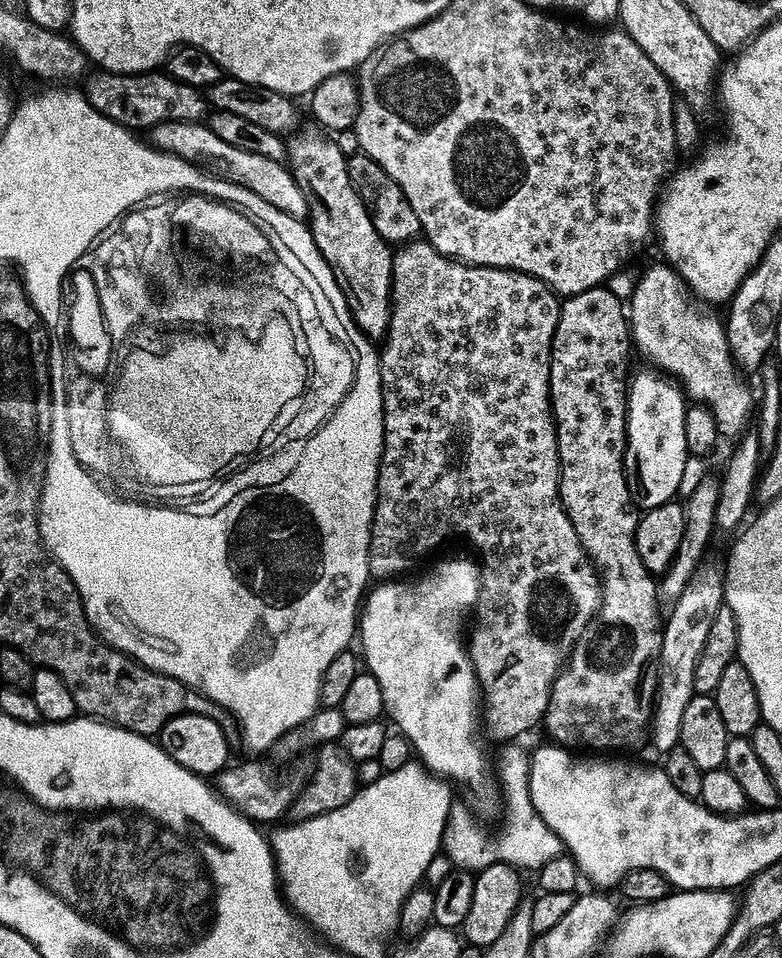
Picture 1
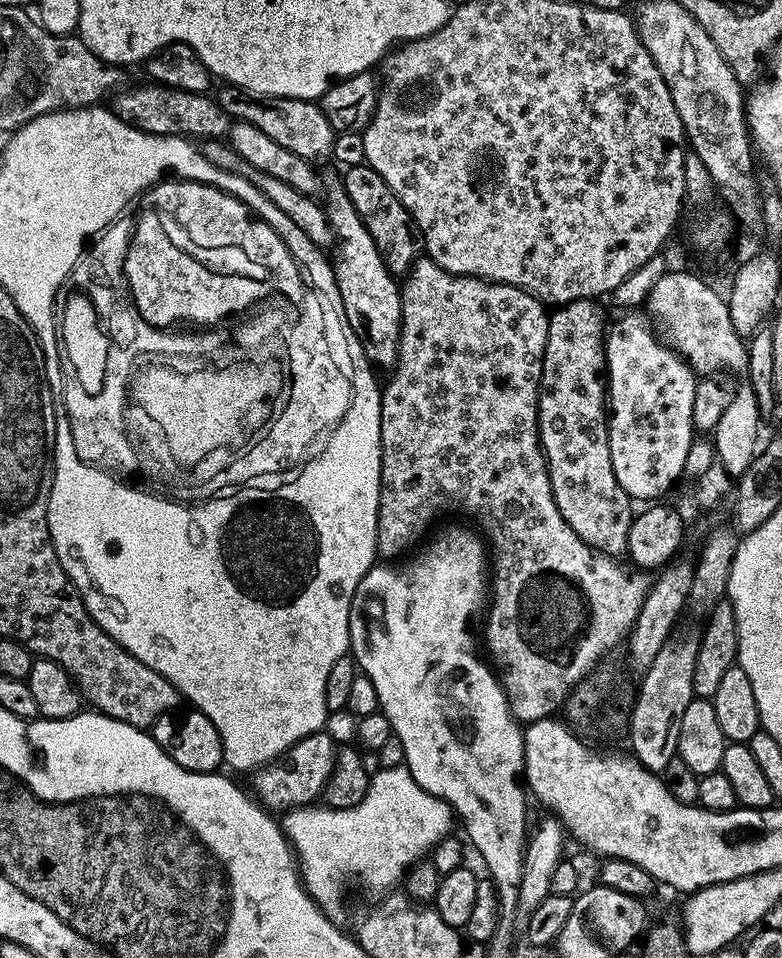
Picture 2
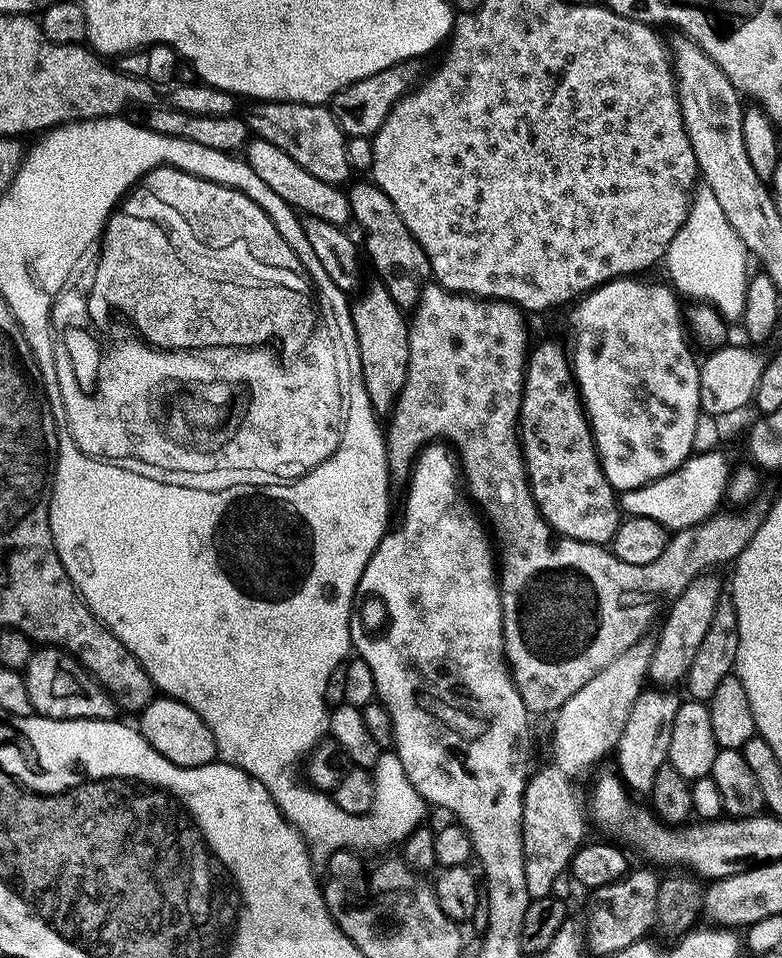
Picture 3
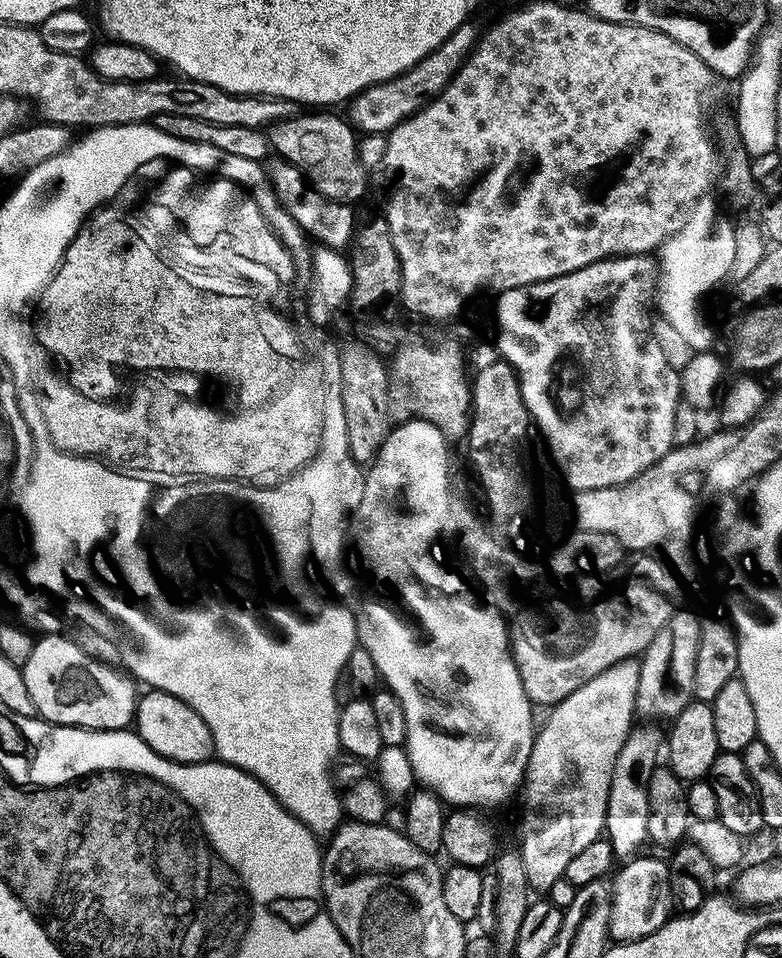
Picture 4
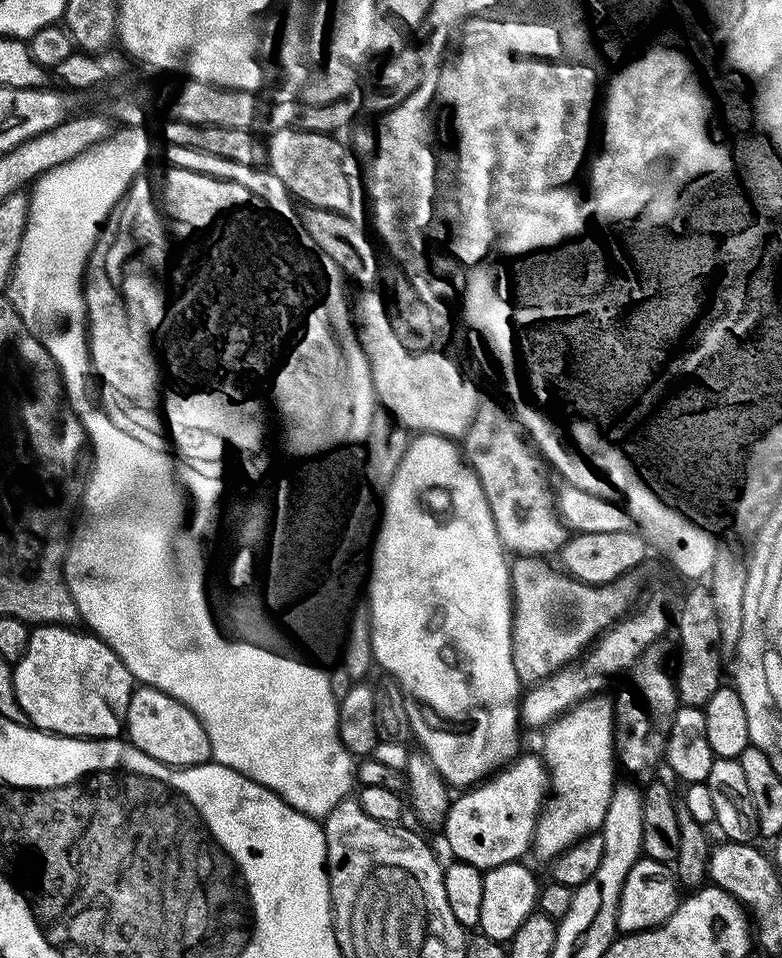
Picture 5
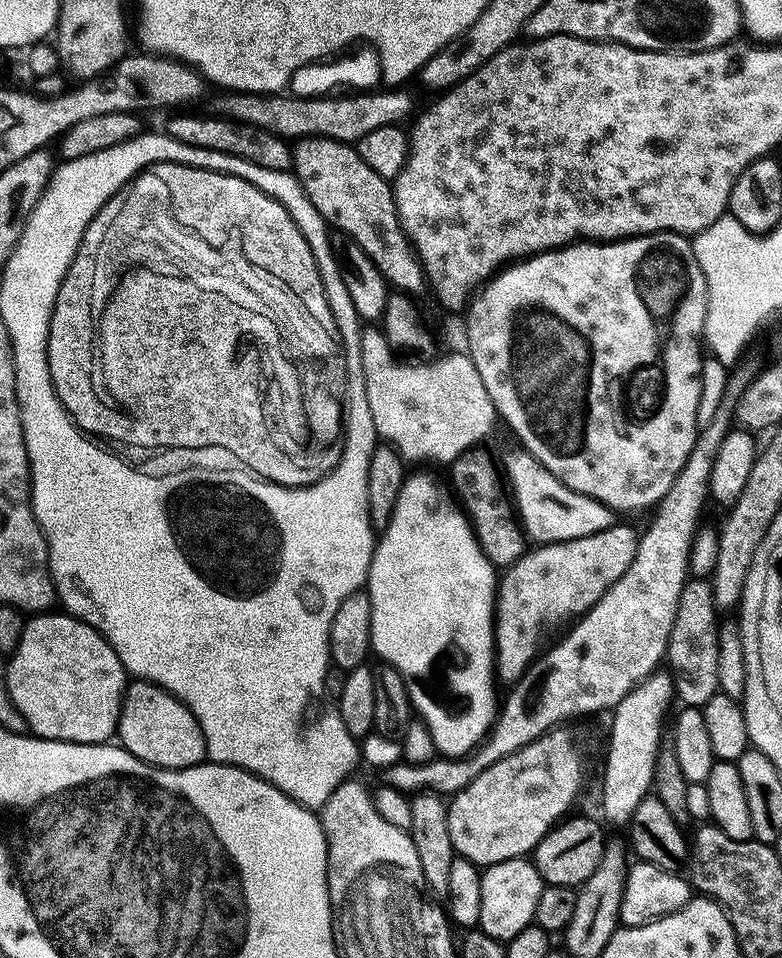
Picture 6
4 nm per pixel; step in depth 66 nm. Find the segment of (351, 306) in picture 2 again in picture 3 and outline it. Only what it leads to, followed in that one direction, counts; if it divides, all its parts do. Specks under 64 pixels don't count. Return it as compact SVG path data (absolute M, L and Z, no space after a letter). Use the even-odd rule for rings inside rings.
M376 284L356 304L352 310L352 322L359 346L362 362L364 385L370 396L372 408L379 417L391 415L400 394L405 388L409 374L411 325L397 303L390 296L384 285Z

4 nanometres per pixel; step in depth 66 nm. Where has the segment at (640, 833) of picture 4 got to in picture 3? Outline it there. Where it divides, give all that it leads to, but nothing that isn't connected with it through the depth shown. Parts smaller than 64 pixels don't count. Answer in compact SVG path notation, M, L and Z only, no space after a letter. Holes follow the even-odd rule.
M656 688L646 690L628 718L628 724L616 749L616 757L618 756L619 775L633 793L651 793L658 771L669 763L674 722L677 721L678 710L682 703L681 697L678 698L676 694Z

